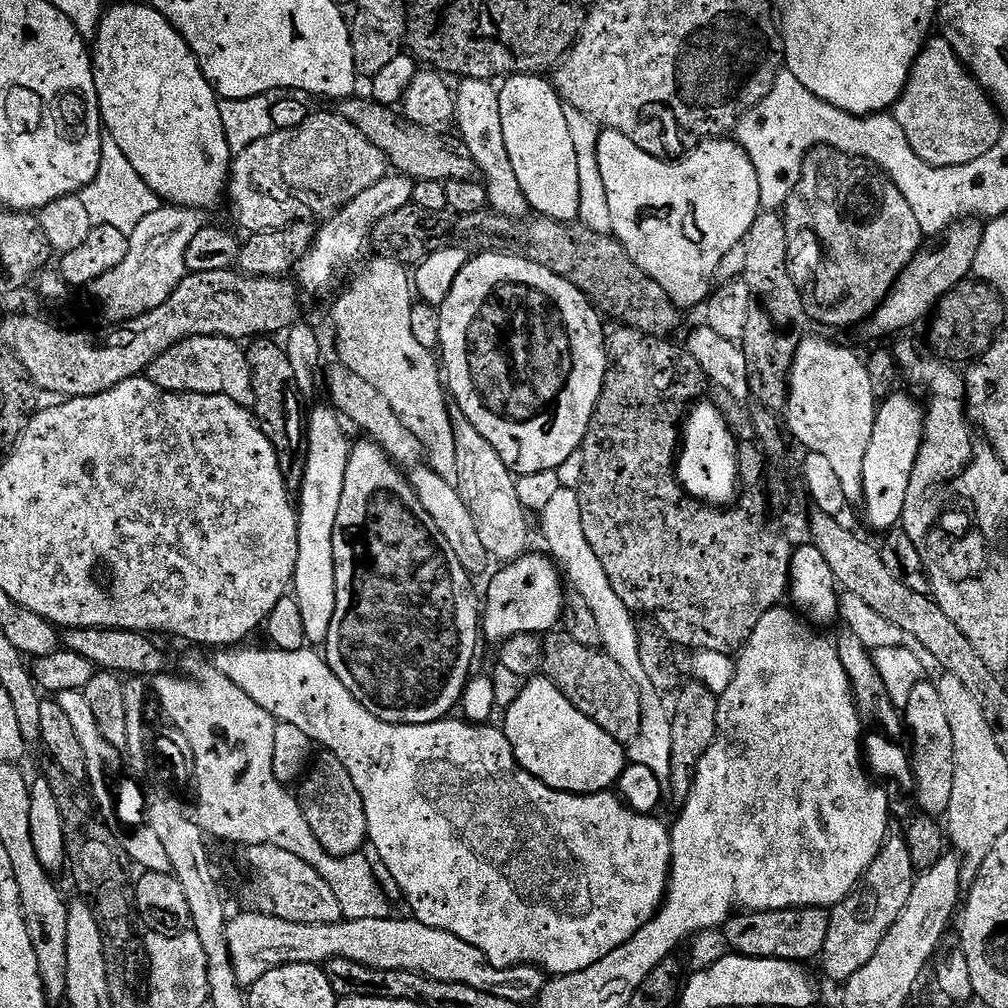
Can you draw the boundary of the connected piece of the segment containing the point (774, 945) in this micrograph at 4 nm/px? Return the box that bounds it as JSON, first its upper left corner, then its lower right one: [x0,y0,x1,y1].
[722,908,829,962]

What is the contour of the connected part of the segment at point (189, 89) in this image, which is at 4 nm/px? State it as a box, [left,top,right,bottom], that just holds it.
[90,2,234,210]

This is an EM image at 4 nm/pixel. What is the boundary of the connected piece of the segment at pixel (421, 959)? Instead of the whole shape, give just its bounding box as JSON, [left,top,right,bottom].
[227,910,546,1006]

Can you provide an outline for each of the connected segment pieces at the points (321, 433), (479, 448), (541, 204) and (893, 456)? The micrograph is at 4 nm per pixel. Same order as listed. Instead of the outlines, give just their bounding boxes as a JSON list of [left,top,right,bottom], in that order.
[[294,407,350,646],[451,407,528,562],[499,74,580,222],[862,390,925,534]]

